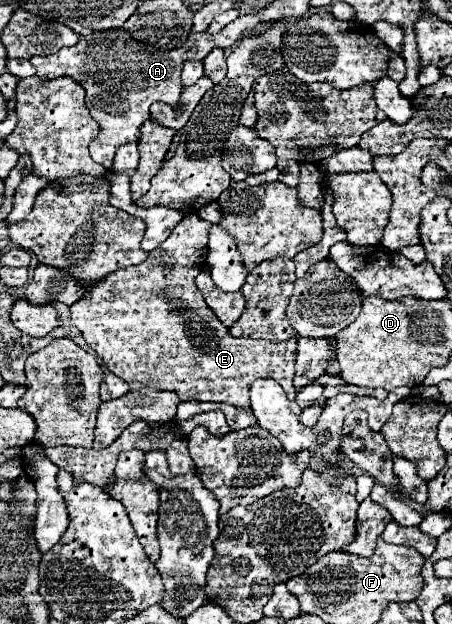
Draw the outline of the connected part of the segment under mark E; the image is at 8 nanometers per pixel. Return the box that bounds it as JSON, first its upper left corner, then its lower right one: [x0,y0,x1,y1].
[70,215,296,407]

